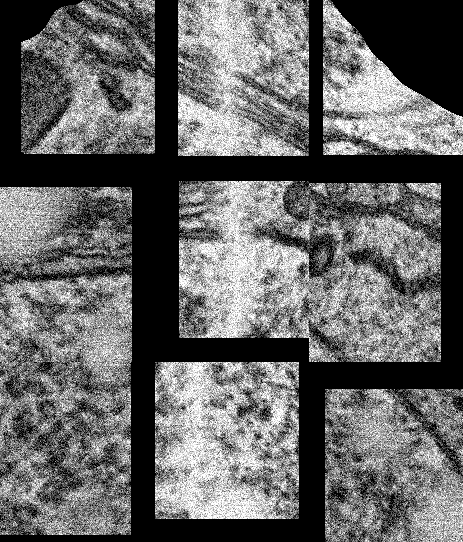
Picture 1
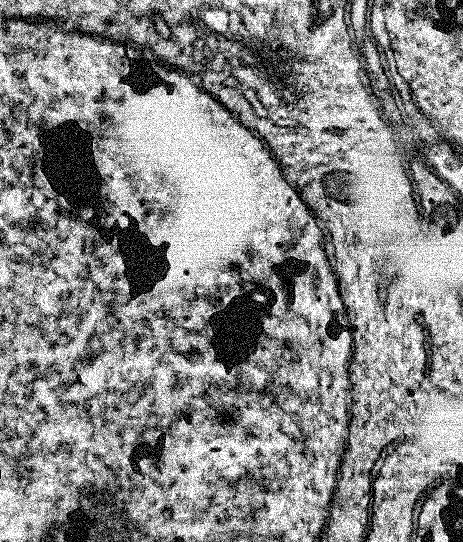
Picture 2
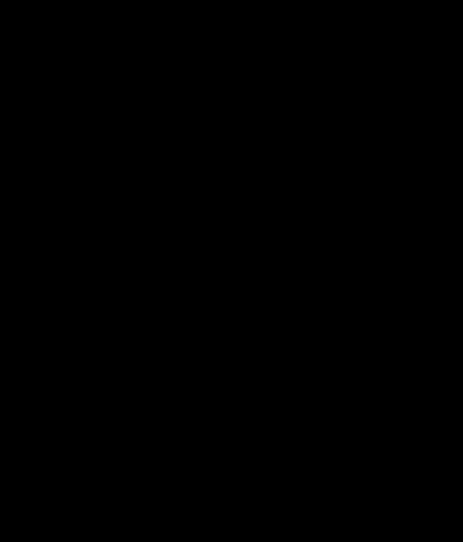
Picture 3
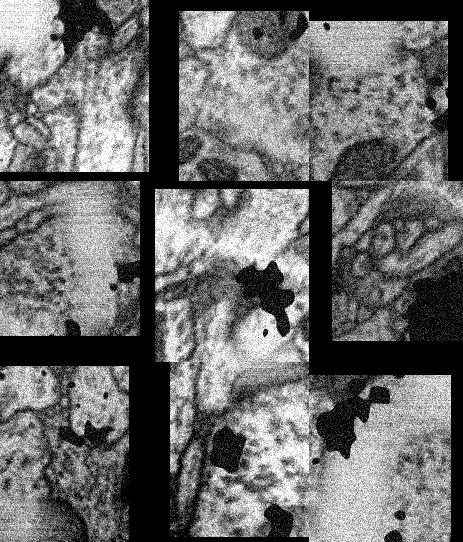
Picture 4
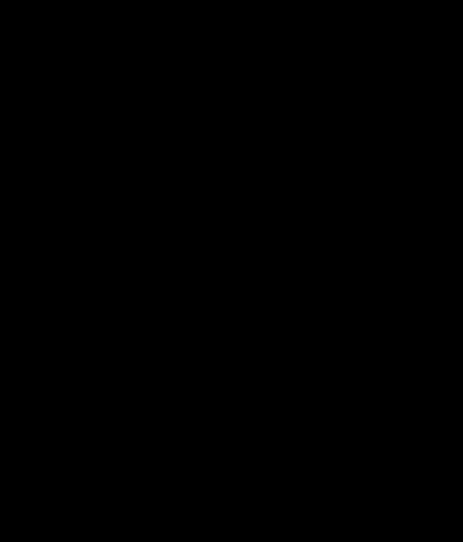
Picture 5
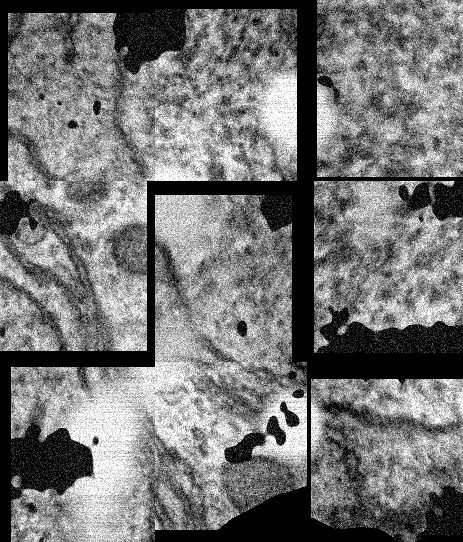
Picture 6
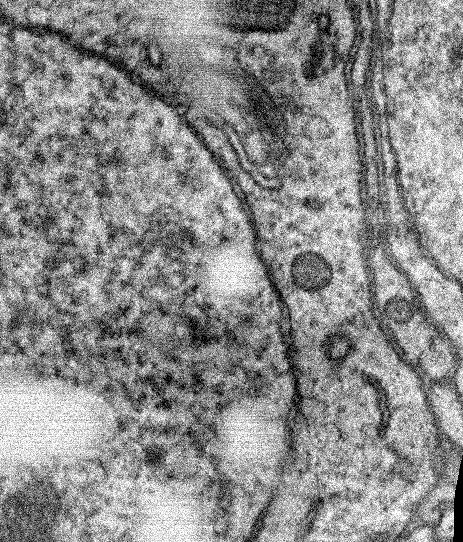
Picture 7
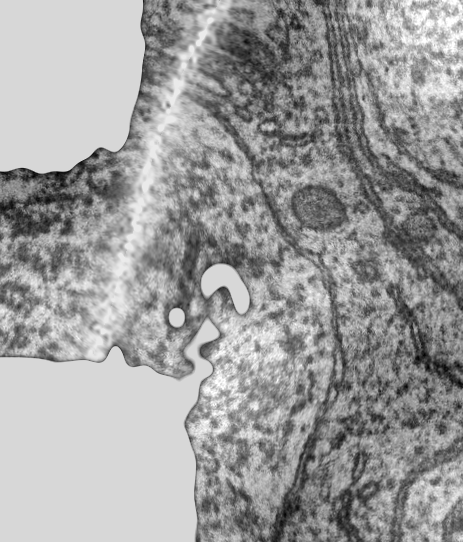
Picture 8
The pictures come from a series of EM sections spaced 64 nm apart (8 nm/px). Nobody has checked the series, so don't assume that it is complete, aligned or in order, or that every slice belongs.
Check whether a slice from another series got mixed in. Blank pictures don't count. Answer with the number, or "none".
4

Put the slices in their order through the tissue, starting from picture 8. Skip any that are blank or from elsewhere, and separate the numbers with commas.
8, 6, 1, 7, 2

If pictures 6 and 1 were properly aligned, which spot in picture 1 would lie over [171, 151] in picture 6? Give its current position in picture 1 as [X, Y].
[307, 333]

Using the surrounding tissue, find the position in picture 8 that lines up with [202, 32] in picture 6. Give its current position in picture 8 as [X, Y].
[205, 452]

